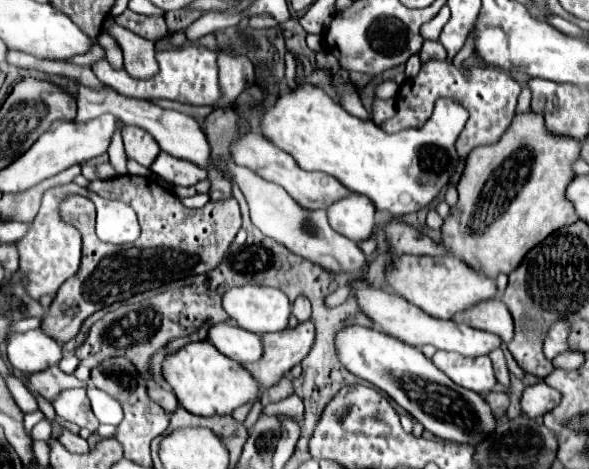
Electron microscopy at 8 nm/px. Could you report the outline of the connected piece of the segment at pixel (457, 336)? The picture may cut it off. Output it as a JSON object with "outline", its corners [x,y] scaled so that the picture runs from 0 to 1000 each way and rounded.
{"outline":[[[616,601],[603,606],[603,631],[610,640],[613,661],[650,699],[650,708],[677,721],[681,729],[694,733],[694,738],[722,738],[722,733],[735,733],[745,746],[759,746],[759,751],[779,751],[786,759],[820,759],[830,755],[837,742],[844,742],[851,733],[847,716],[830,712],[830,708],[813,708],[806,699],[796,699],[789,691],[776,691],[769,682],[739,682],[735,674],[725,674],[715,665],[715,657],[705,657],[701,648],[694,648],[684,635],[674,635],[667,627],[657,627],[643,614],[630,614]]]}

